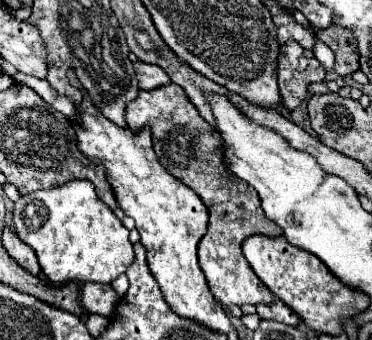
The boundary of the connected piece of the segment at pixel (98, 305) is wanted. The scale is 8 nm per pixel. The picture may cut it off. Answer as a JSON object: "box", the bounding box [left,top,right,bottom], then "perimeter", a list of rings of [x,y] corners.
{"box":[82,282,120,316],"perimeter":[[[88,282],[82,288],[82,306],[92,312],[92,314],[102,314],[102,316],[110,316],[120,300],[120,296],[112,290],[110,284],[94,284]]]}

